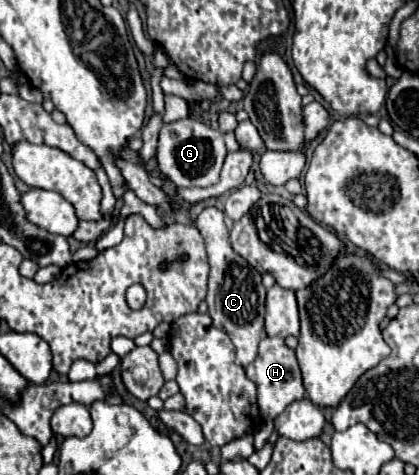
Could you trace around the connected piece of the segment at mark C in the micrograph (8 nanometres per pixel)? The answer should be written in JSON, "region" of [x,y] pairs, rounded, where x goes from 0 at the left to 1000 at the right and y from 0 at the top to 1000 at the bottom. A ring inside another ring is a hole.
{"region":[[[489,438],[470,463],[470,484],[480,488],[494,539],[499,539],[499,615],[494,615],[494,640],[499,640],[499,665],[508,669],[508,686],[523,695],[537,695],[551,712],[551,720],[566,733],[566,766],[594,771],[613,754],[613,728],[618,716],[632,707],[628,695],[628,665],[632,665],[632,602],[623,594],[623,577],[594,560],[585,543],[561,535],[561,526],[547,514],[547,484],[537,476],[537,451],[523,438]]]}

